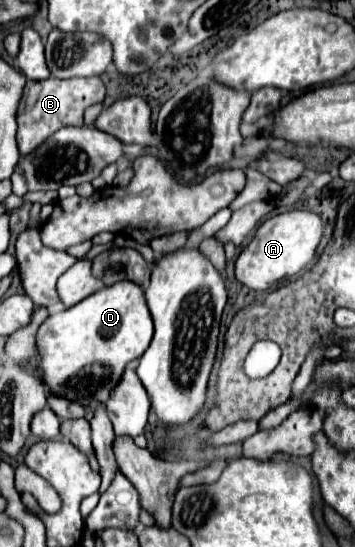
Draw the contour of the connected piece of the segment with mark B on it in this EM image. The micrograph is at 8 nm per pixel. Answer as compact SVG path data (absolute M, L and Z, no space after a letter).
M47 78L47 80L27 80L23 98L19 102L17 110L17 146L21 156L31 154L49 134L55 134L61 130L61 126L83 126L83 112L91 104L103 102L105 98L105 86L101 78L69 78L69 80L57 80L57 78Z

